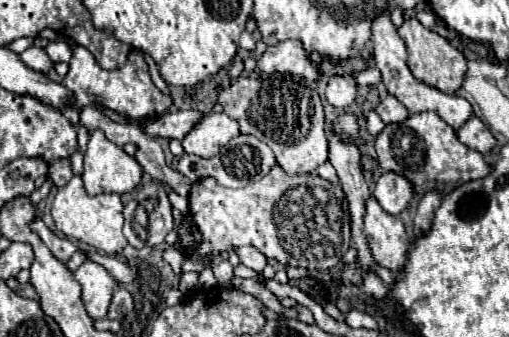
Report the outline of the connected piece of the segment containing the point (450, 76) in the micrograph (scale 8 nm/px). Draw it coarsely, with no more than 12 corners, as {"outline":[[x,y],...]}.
{"outline":[[415,17],[397,29],[419,81],[453,95],[467,61]]}

